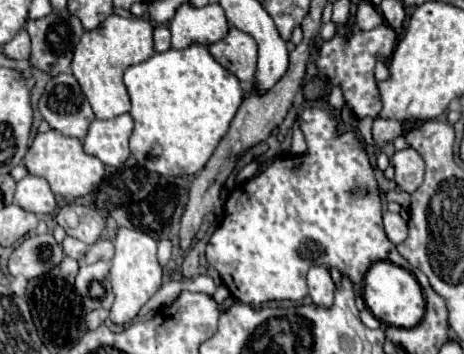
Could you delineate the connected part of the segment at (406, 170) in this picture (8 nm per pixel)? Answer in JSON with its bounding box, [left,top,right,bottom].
[393,148,425,194]

